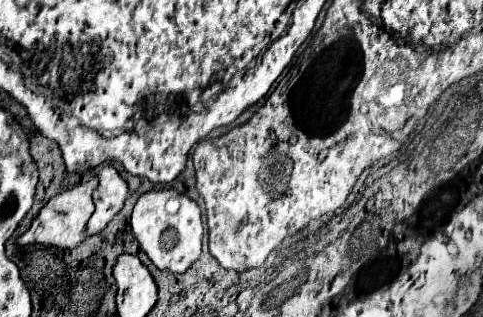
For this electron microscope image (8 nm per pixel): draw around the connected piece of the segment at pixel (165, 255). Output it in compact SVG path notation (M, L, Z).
M162 189L162 191L148 191L140 195L132 211L130 225L142 251L158 269L184 273L200 257L202 235L204 235L202 213L196 201L188 199L178 191Z

